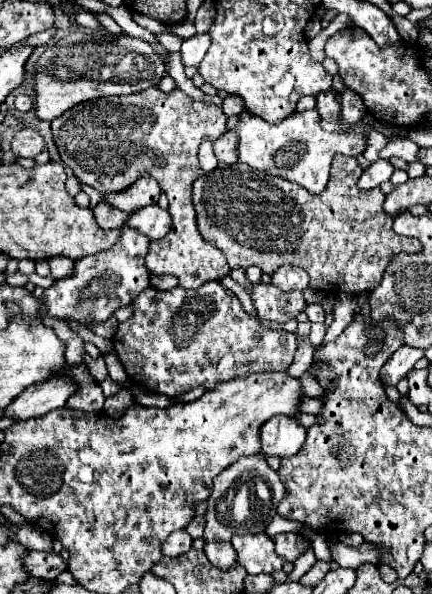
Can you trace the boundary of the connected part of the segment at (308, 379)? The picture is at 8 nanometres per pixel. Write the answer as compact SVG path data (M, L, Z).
M308 372L304 373L300 378L300 384L302 385L302 388L304 389L304 392L307 396L313 397L313 398L321 398L324 391L322 387L319 385L319 383L313 379Z

